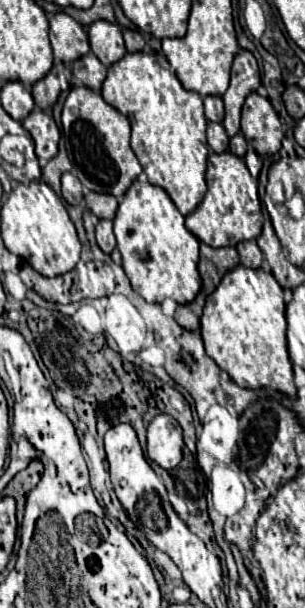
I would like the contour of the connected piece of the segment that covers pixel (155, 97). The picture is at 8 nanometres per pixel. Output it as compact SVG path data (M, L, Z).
M137 51L137 53L125 53L117 63L113 63L107 71L107 77L101 87L103 99L113 105L117 111L121 111L129 123L131 123L131 149L135 151L149 183L163 187L177 209L183 215L189 215L199 201L203 199L207 187L205 187L205 167L207 167L207 155L209 145L205 139L205 127L207 119L203 115L203 101L201 95L195 91L187 91L177 75L173 73L169 61L163 53L155 51Z

